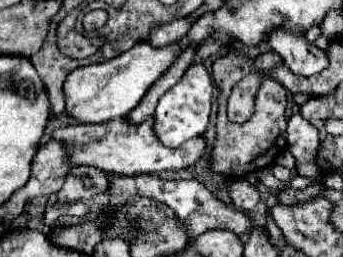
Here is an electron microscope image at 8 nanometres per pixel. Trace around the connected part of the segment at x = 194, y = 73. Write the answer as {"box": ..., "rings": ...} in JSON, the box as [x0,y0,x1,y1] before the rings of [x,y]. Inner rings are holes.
{"box":[153,64,213,148],"rings":[[[191,64],[185,70],[183,78],[169,92],[165,92],[157,102],[155,116],[153,116],[153,132],[159,138],[159,142],[167,148],[177,148],[185,140],[201,136],[209,124],[211,98],[213,98],[213,84],[207,68],[203,64]]]}

